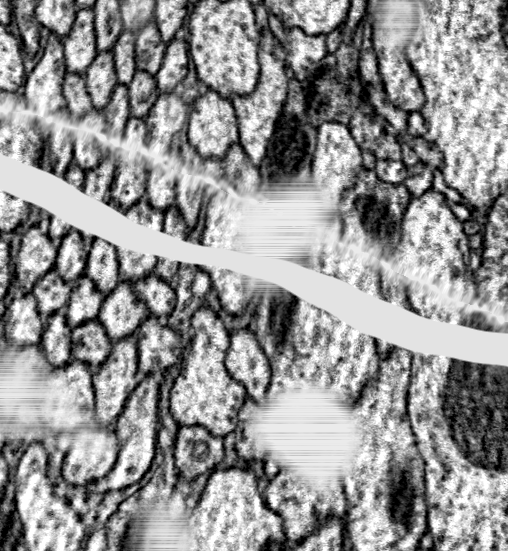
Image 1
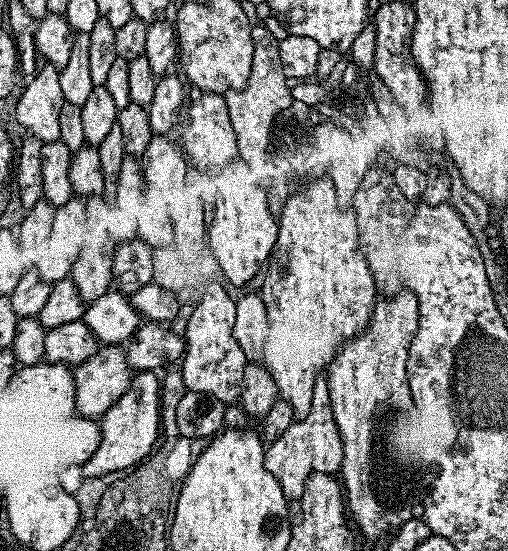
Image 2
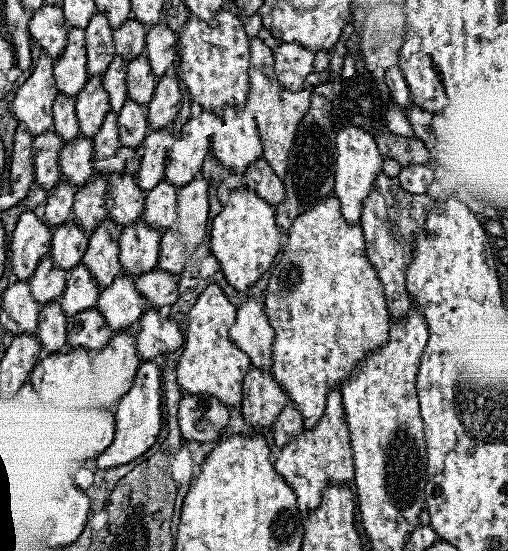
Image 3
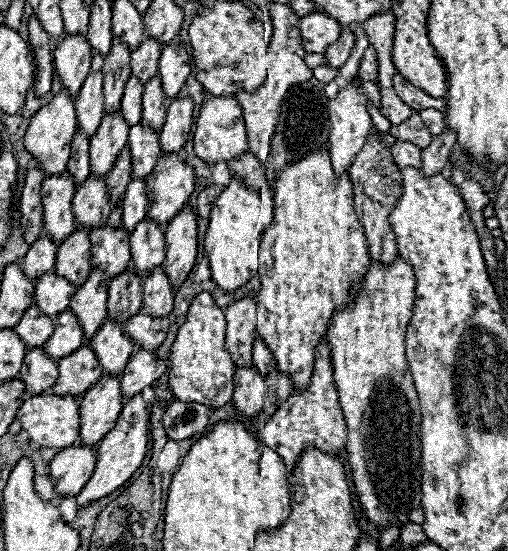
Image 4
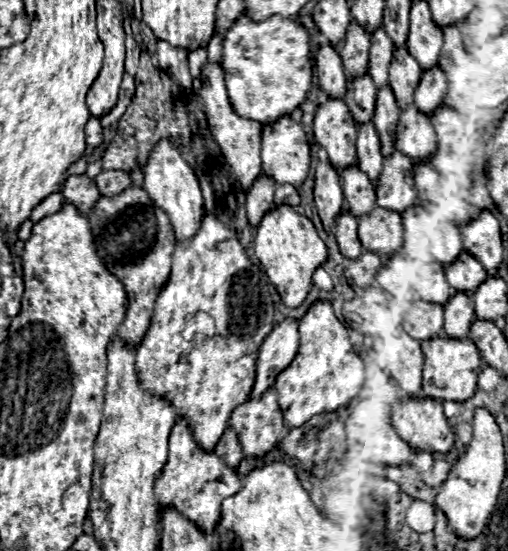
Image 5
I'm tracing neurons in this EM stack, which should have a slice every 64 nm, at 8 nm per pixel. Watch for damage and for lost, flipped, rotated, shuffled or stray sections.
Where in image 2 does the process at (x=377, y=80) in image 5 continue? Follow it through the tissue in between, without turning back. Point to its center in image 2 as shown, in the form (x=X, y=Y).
(x=117, y=84)

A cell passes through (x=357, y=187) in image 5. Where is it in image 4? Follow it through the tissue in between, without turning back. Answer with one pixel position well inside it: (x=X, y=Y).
(x=148, y=244)

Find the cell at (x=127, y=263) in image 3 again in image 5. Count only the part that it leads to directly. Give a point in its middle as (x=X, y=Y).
(x=379, y=235)

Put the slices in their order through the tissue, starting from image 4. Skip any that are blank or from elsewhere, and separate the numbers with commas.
4, 2, 3, 1, 5

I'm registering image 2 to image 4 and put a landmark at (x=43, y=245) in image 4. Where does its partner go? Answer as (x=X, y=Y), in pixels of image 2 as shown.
(x=38, y=218)

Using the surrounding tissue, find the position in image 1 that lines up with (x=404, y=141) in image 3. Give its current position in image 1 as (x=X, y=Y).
(x=382, y=133)

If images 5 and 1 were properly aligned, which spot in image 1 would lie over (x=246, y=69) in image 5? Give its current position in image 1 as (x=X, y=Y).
(x=238, y=52)

